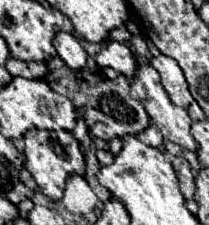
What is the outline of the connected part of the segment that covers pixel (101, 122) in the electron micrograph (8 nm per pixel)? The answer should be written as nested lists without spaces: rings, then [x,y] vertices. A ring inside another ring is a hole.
[[[58,57],[48,63],[50,73],[46,77],[46,83],[62,95],[66,95],[76,107],[86,105],[86,125],[88,131],[94,137],[100,137],[104,141],[110,141],[114,137],[126,137],[126,135],[140,135],[150,127],[150,117],[142,103],[130,95],[132,81],[124,75],[118,75],[116,79],[108,79],[104,73],[92,73],[90,69],[82,71],[70,71]]]

